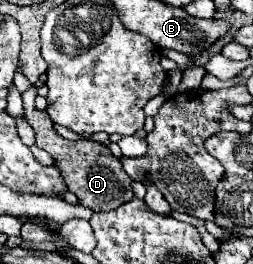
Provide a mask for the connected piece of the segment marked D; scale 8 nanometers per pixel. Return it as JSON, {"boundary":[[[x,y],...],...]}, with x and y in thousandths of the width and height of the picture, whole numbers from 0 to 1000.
{"boundary":[[[142,330],[111,337],[95,360],[95,420],[103,451],[126,473],[142,504],[142,557],[190,572],[237,640],[237,663],[253,670],[261,716],[308,746],[308,769],[332,784],[356,784],[364,799],[443,799],[474,784],[482,769],[506,769],[506,754],[530,746],[522,723],[522,678],[498,663],[482,640],[482,617],[435,580],[419,549],[372,542],[372,534],[269,534],[237,519],[213,496],[213,466],[190,443],[182,420],[142,420],[134,413],[134,375],[142,375]]]}

